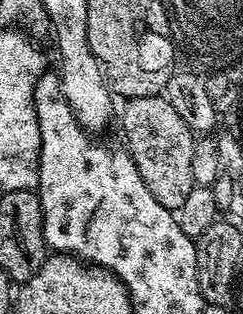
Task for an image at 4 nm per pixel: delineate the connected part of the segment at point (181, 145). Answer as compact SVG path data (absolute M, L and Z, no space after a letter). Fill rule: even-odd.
M164 95L157 97L133 98L124 106L125 113L121 116L121 128L125 131L124 147L129 149L131 158L151 194L155 194L155 202L170 210L180 210L187 202L187 194L195 187L193 180L193 158L195 159L195 138L188 124L180 116L175 107Z

